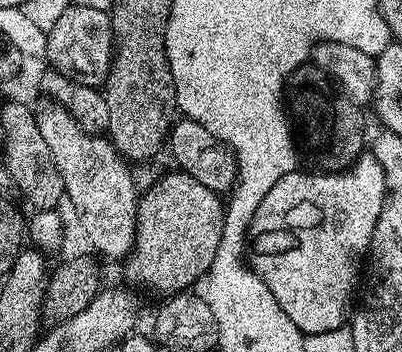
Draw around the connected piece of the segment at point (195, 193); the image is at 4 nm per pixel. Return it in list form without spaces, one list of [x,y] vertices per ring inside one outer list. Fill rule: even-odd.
[[[178,170],[170,171],[160,180],[153,181],[147,193],[144,191],[139,197],[135,245],[131,247],[131,255],[126,257],[125,265],[132,285],[148,284],[155,292],[178,294],[194,289],[194,284],[206,277],[213,262],[213,254],[217,254],[217,246],[221,246],[225,200],[220,193],[209,190],[209,186],[201,186],[197,178]]]

